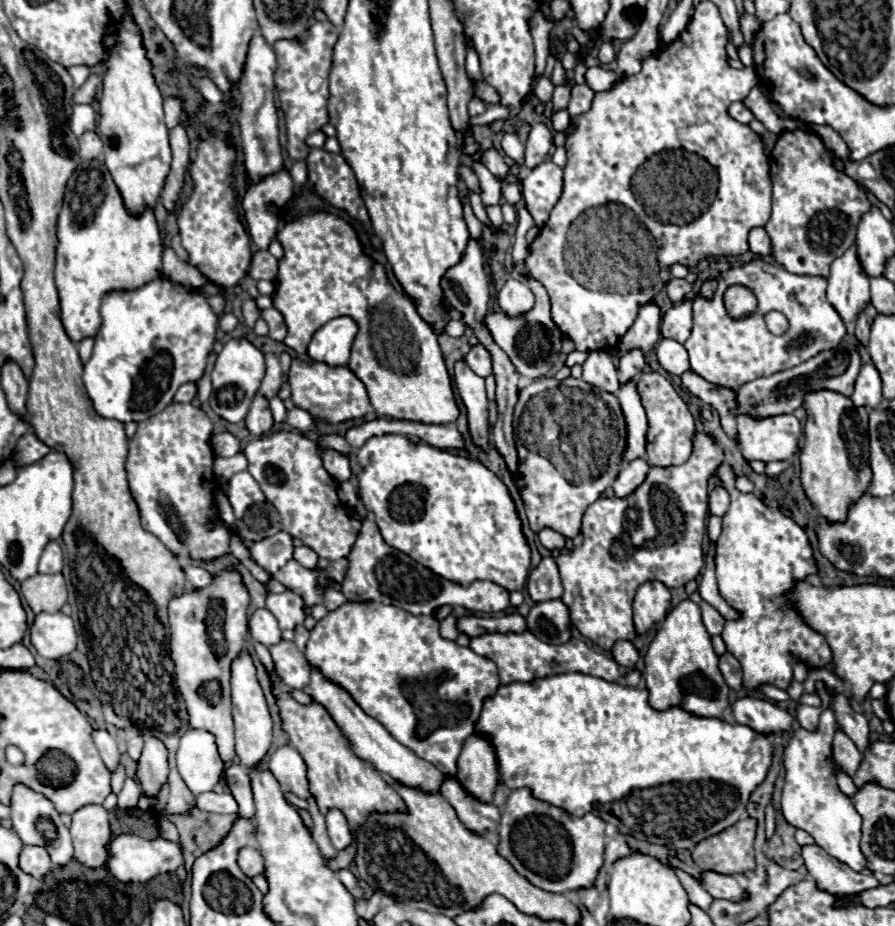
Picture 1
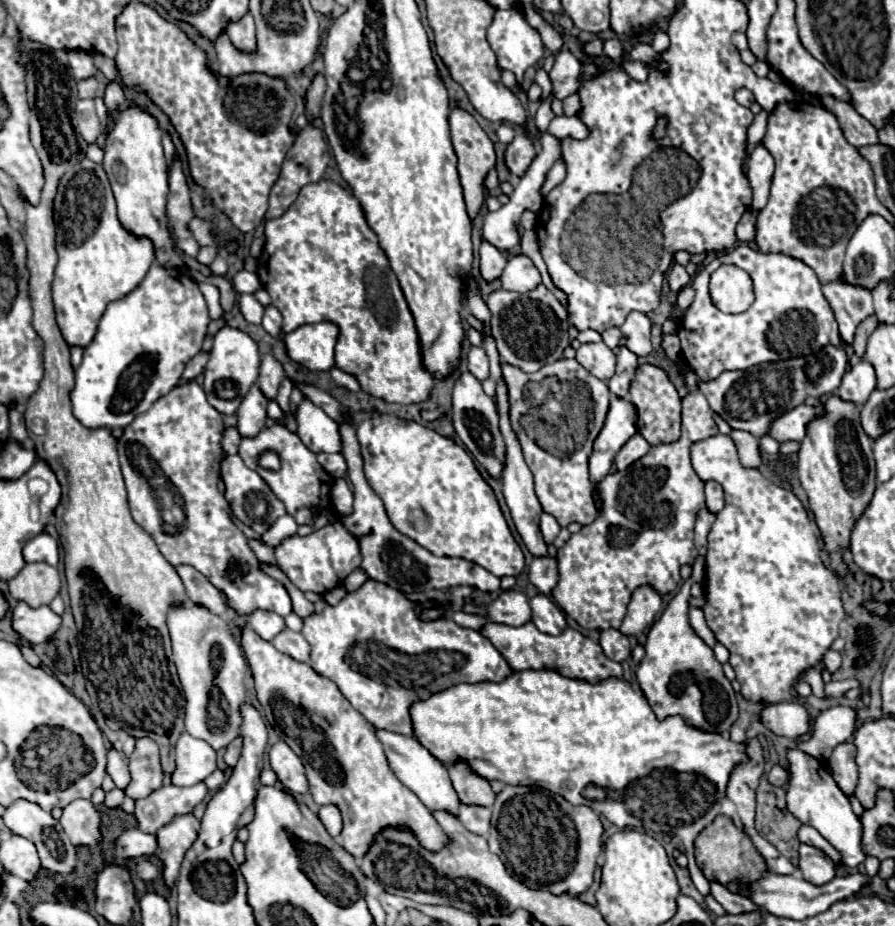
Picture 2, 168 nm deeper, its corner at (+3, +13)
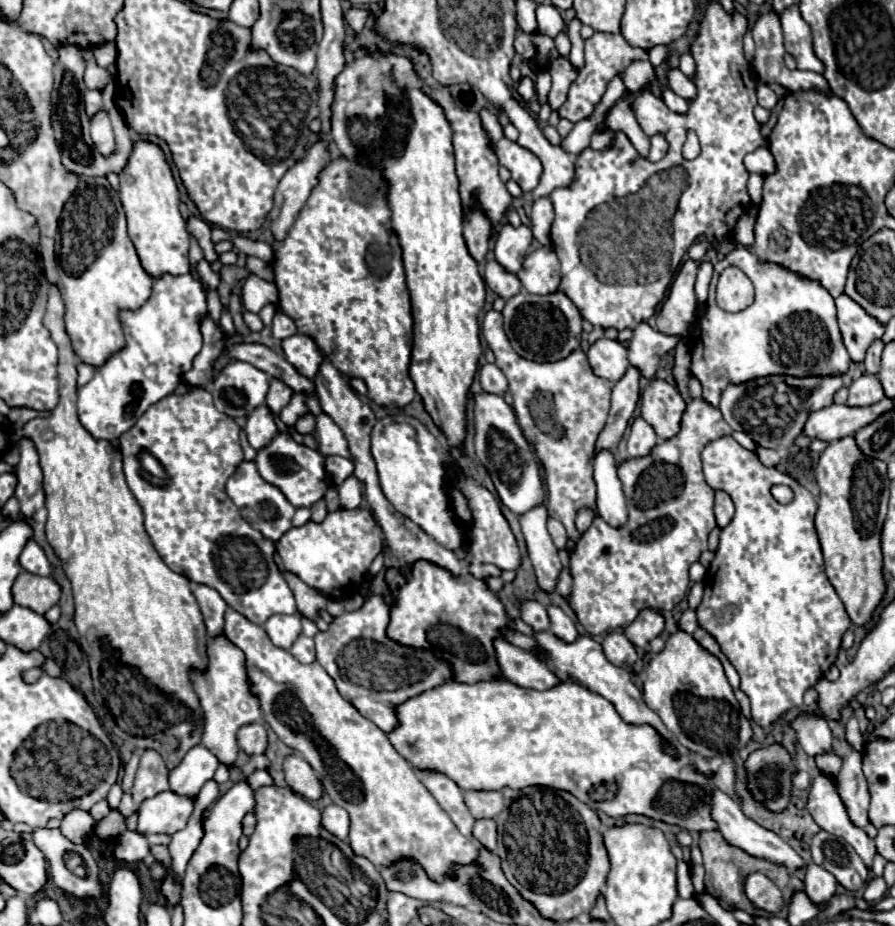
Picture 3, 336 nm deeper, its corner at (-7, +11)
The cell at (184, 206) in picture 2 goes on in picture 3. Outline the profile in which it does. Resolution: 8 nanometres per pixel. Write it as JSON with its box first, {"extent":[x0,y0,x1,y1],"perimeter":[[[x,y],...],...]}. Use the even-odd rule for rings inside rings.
{"extent":[187,218,217,262],"perimeter":[[[189,218],[187,222],[187,228],[189,232],[199,240],[199,246],[203,248],[203,254],[205,254],[205,260],[207,262],[215,262],[217,260],[217,254],[213,250],[213,242],[211,242],[211,228],[205,220],[199,220],[199,218]]]}

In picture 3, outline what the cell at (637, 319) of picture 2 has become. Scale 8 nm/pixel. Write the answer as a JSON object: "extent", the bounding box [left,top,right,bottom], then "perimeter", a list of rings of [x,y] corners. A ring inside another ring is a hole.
{"extent":[629,322,679,380],"perimeter":[[[641,322],[633,330],[633,338],[629,342],[629,362],[641,372],[643,378],[651,380],[655,378],[661,356],[671,350],[677,342],[679,338],[661,334],[647,322]]]}

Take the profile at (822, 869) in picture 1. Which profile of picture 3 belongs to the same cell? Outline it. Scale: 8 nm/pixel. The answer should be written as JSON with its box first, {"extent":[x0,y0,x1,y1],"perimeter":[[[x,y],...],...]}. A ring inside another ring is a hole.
{"extent":[805,862,837,904],"perimeter":[[[811,862],[807,866],[807,876],[805,876],[805,894],[811,898],[811,902],[823,904],[835,894],[835,890],[837,890],[835,876]]]}

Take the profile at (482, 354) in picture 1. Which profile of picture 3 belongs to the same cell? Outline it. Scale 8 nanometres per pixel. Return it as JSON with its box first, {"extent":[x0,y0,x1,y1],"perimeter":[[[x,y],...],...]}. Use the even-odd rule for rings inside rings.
{"extent":[479,364,507,396],"perimeter":[[[495,364],[481,366],[479,382],[483,386],[483,392],[487,392],[487,394],[505,396],[505,392],[507,392],[507,378],[505,378],[505,374]]]}

